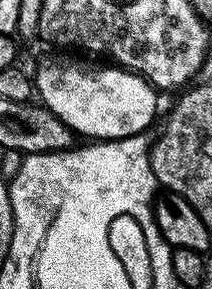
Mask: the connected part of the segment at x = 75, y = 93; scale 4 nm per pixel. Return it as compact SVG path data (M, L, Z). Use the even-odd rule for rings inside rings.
M53 62L50 66L41 66L35 74L35 90L40 101L63 124L72 128L74 135L86 134L89 140L112 140L126 138L132 134L146 133L157 114L158 91L146 78L126 70L116 64L101 64L105 66L68 66L65 62Z

